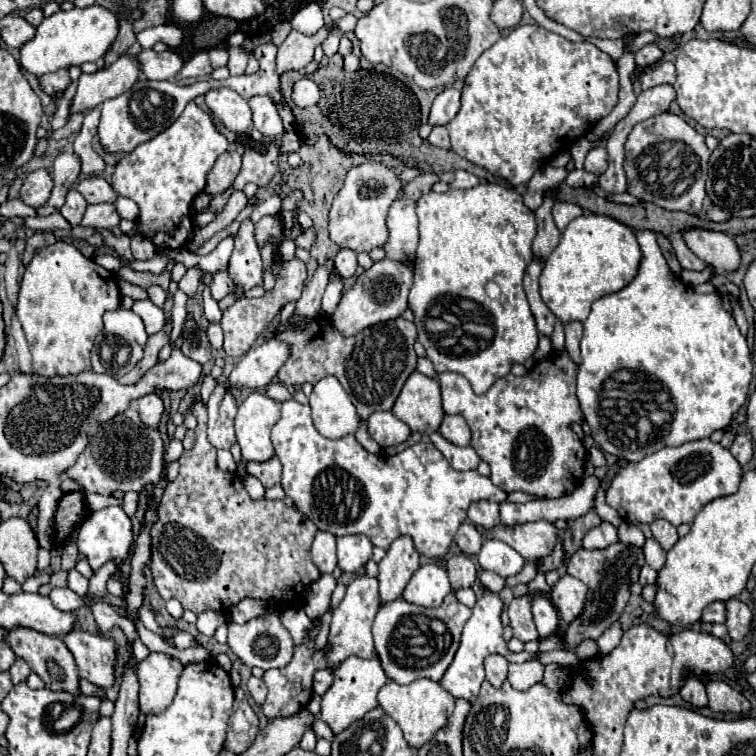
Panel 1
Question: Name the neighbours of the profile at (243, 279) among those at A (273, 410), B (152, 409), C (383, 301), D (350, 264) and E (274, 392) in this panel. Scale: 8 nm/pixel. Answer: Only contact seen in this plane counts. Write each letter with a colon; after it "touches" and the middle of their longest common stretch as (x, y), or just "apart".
A: apart
B: apart
C: apart
D: apart
E: apart

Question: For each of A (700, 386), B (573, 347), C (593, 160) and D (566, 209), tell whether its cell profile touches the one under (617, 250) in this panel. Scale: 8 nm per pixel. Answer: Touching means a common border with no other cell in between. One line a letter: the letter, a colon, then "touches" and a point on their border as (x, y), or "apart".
A: touches (627, 284)
B: touches (573, 320)
C: apart
D: touches (571, 221)

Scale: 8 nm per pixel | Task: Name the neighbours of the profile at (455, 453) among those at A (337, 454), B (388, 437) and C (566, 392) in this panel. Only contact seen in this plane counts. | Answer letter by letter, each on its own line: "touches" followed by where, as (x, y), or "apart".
A: touches (447, 459)
B: apart
C: touches (475, 451)

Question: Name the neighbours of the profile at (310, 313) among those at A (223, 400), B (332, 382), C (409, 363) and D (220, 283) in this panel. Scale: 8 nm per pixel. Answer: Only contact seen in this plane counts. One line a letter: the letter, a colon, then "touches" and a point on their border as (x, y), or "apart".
A: apart
B: apart
C: touches (312, 319)
D: apart

